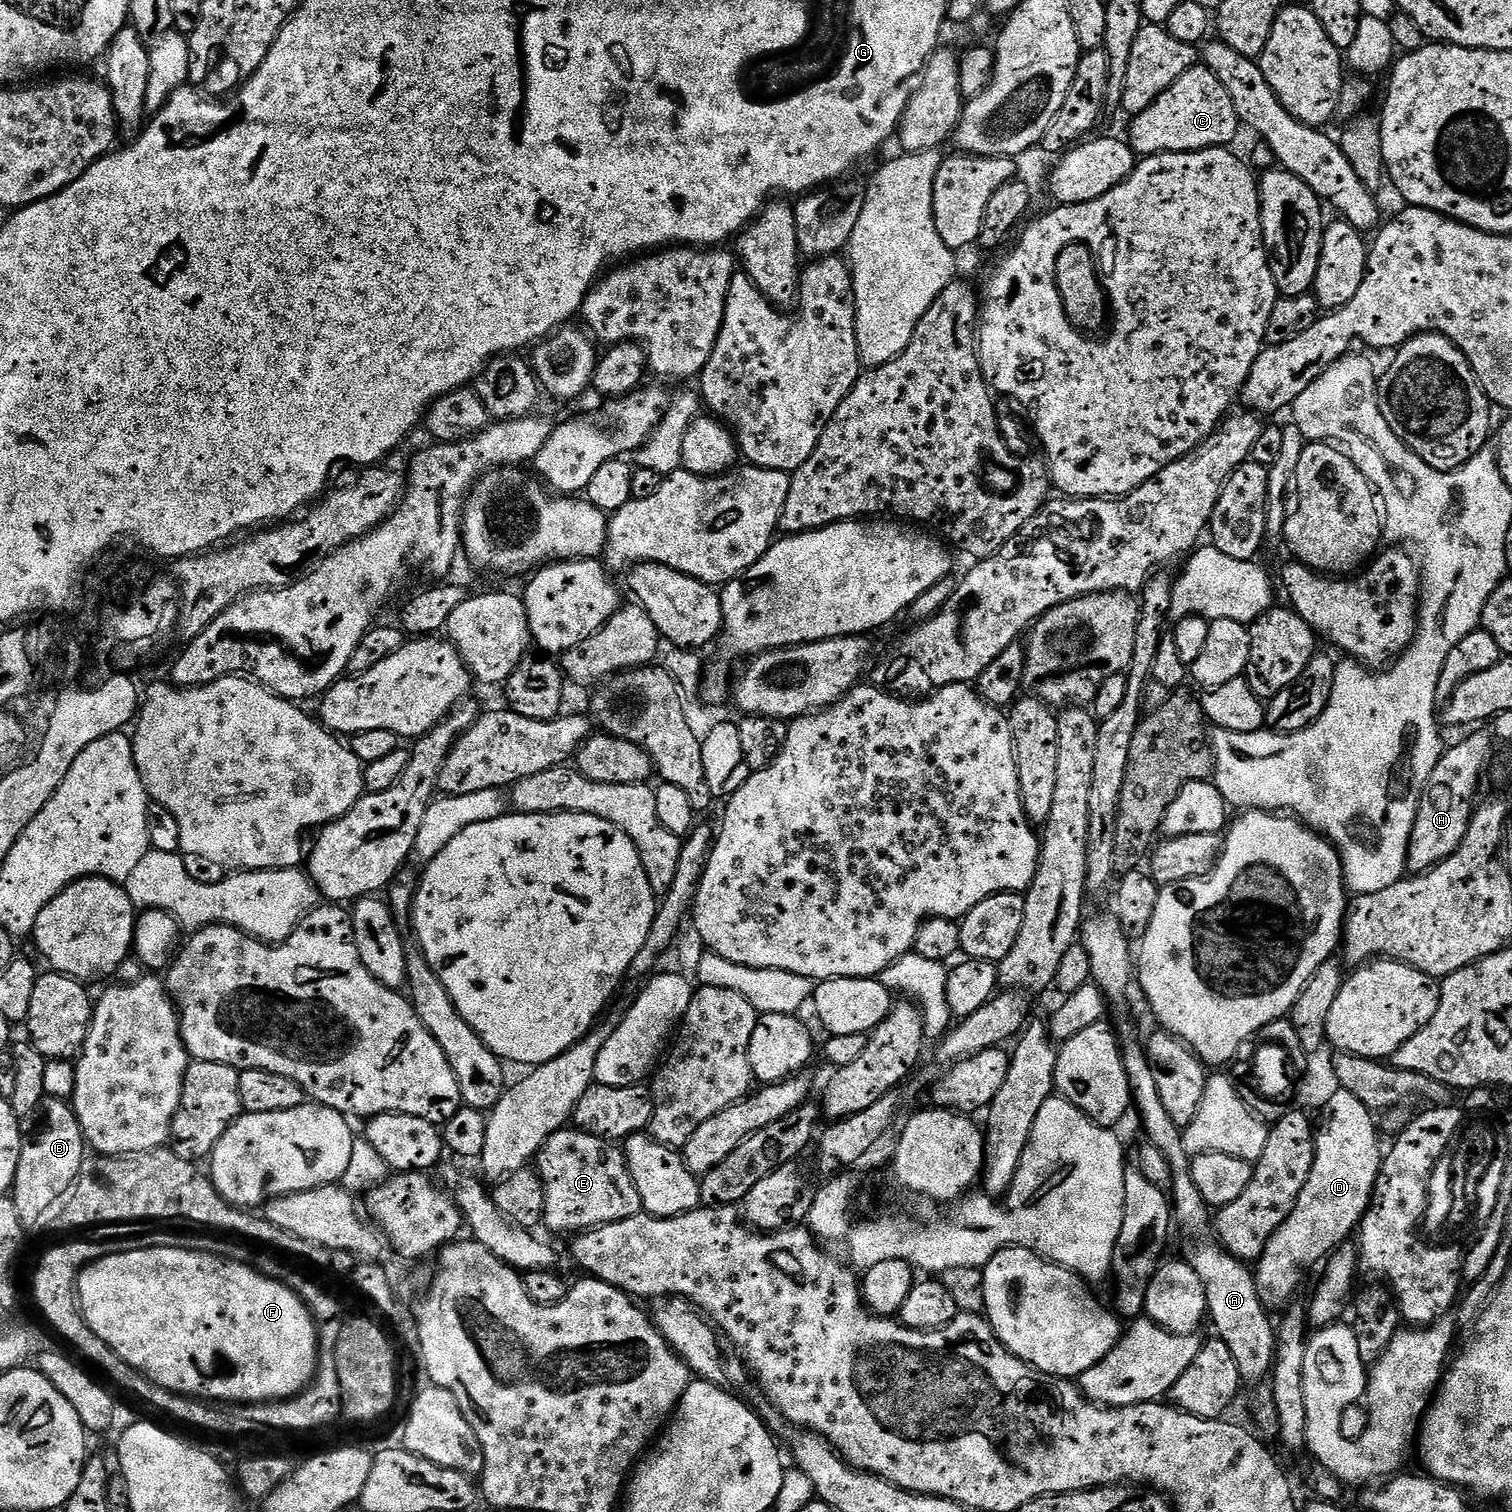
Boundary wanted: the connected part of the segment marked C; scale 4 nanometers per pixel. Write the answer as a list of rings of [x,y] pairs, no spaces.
[[[1203,66],[1186,70],[1166,94],[1162,94],[1142,114],[1131,117],[1126,139],[1137,157],[1156,156],[1159,152],[1197,152],[1203,148],[1231,145],[1236,131],[1241,131],[1240,115],[1234,110],[1226,86]]]

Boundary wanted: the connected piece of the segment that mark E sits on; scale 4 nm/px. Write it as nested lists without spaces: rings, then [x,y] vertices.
[[[565,1126],[540,1147],[540,1155],[534,1161],[535,1171],[544,1184],[543,1227],[552,1232],[572,1232],[579,1234],[603,1224],[622,1222],[644,1212],[644,1203],[634,1186],[634,1178],[628,1169],[623,1151],[613,1141],[603,1140],[589,1132],[581,1132],[572,1126]]]

